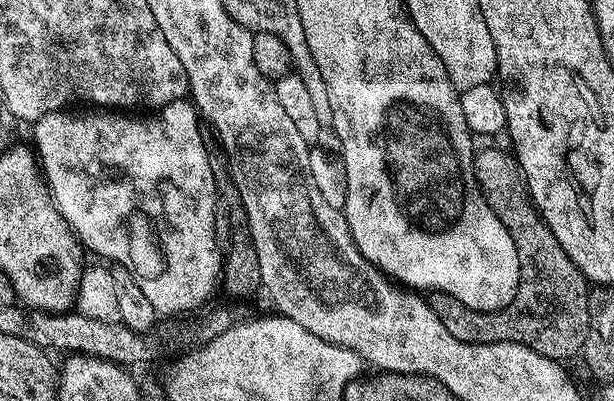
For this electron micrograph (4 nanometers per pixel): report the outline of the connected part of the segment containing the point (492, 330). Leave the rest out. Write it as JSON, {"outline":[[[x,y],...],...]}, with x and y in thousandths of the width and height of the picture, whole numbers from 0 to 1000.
{"outline":[[[805,364],[795,367],[793,374],[780,372],[772,387],[772,426],[801,529],[808,529],[808,539],[818,546],[818,556],[831,574],[834,608],[840,608],[840,628],[847,638],[847,698],[840,718],[840,738],[819,773],[787,778],[749,758],[728,733],[713,733],[699,746],[702,768],[710,778],[710,788],[717,788],[717,808],[730,818],[730,838],[743,838],[743,848],[756,858],[832,853],[866,868],[866,878],[879,878],[879,888],[888,893],[940,895],[951,868],[951,848],[958,848],[963,706],[948,686],[945,668],[932,658],[925,628],[912,618],[912,599],[899,589],[899,569],[893,569],[893,559],[883,544],[883,531],[876,526],[876,514],[866,499],[857,456],[857,434],[829,372],[809,374]]]}

